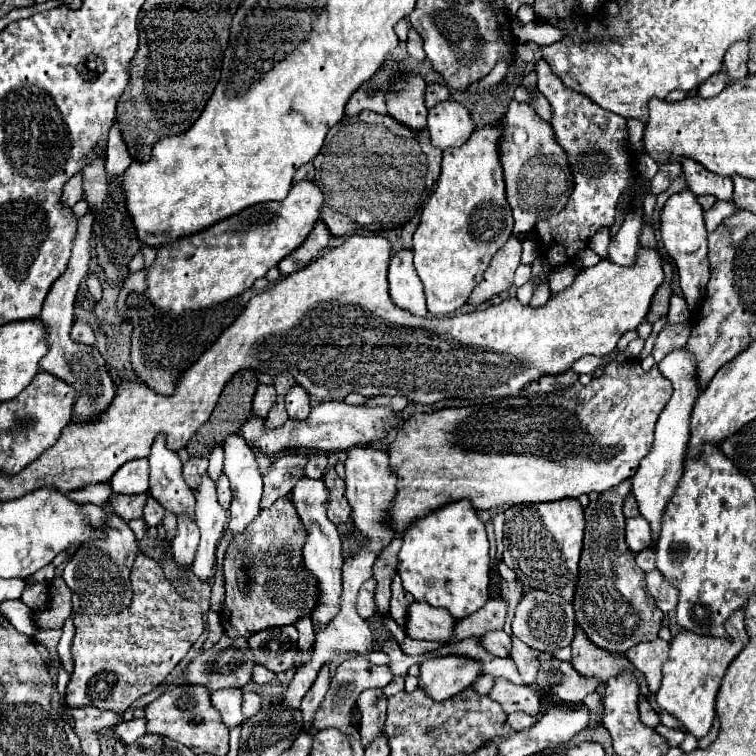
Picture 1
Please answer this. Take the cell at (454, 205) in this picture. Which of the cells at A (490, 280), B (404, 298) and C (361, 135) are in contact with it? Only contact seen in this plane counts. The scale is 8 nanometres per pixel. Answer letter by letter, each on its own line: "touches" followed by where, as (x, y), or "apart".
A: touches (488, 265)
B: touches (420, 281)
C: touches (442, 159)

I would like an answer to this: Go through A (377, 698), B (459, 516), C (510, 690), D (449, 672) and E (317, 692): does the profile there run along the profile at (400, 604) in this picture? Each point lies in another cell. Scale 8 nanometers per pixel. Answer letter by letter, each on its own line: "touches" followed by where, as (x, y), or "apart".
A: apart
B: touches (404, 587)
C: apart
D: apart
E: apart

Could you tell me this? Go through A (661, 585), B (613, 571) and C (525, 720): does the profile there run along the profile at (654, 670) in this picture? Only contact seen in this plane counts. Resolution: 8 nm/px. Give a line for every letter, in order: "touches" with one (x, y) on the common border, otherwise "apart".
A: apart
B: touches (640, 643)
C: apart

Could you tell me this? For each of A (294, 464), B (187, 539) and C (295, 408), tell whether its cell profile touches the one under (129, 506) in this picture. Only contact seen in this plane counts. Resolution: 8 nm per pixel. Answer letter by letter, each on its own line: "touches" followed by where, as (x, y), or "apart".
A: apart
B: apart
C: apart

